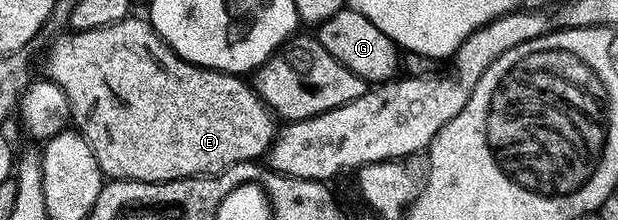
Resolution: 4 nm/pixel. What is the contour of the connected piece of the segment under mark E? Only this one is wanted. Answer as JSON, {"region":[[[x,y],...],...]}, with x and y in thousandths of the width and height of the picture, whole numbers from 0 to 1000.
{"region":[[[223,73],[204,82],[201,100],[191,100],[189,114],[176,127],[110,145],[74,232],[74,264],[74,350],[94,382],[105,418],[105,436],[115,477],[120,586],[134,614],[138,641],[144,655],[144,673],[150,673],[150,709],[157,709],[157,745],[167,795],[175,814],[188,827],[285,827],[294,809],[353,800],[380,755],[413,745],[430,723],[439,695],[440,664],[445,659],[448,623],[448,573],[445,591],[447,523],[432,495],[426,450],[413,423],[401,377],[400,391],[393,377],[398,368],[392,350],[361,336],[354,318],[328,318],[324,300],[306,291],[293,255],[286,255],[286,236],[280,236],[277,205],[252,145],[243,95],[231,86],[230,100]]]}

